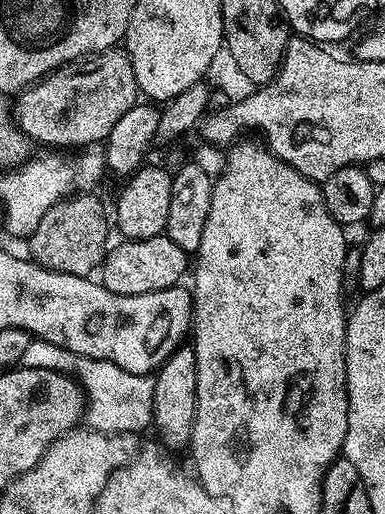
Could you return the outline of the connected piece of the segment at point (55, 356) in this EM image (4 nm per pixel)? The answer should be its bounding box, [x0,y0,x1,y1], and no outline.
[19,338,154,434]

